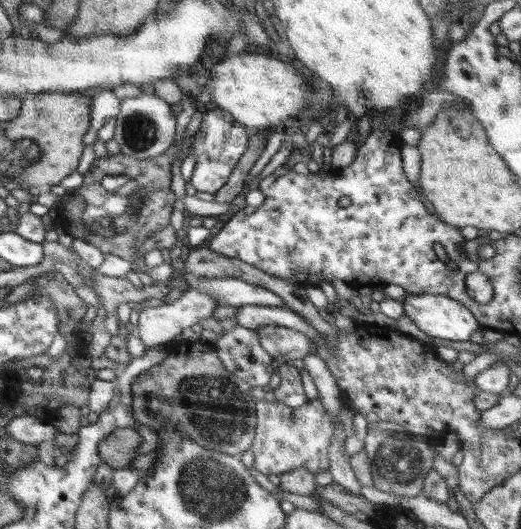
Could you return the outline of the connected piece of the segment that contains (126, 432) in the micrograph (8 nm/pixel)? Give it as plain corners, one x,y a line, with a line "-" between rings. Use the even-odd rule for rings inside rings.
131,426
115,428
103,442
99,443
100,460
111,469
132,464
139,445
144,442
137,429

